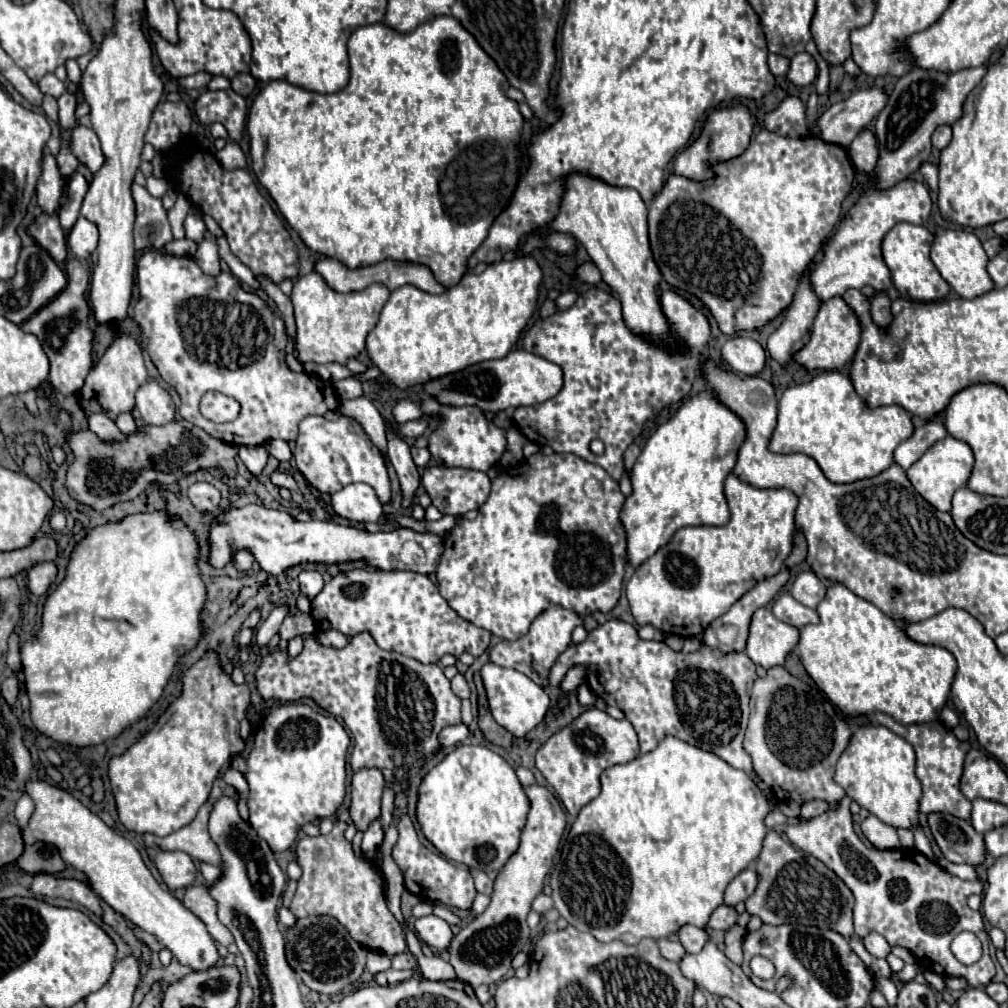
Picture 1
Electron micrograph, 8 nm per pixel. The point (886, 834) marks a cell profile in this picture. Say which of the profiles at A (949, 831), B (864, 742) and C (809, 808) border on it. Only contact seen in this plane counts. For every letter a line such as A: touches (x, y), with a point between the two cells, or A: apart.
A: apart
B: touches (883, 822)
C: apart

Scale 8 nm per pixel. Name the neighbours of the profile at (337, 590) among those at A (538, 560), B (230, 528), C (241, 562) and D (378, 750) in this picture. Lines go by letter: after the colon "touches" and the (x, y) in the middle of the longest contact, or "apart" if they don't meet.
A: touches (459, 614)
B: touches (403, 570)
C: apart
D: touches (392, 650)

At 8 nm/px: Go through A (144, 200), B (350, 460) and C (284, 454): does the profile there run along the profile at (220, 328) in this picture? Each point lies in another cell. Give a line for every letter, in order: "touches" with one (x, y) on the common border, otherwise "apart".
A: touches (154, 249)
B: touches (300, 422)
C: touches (280, 439)

